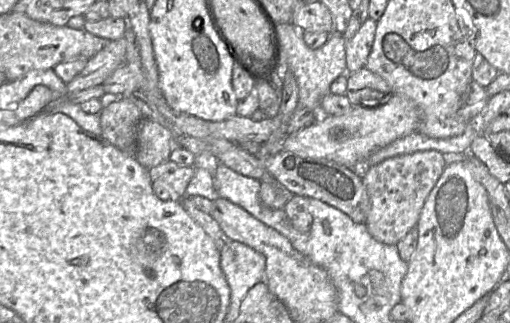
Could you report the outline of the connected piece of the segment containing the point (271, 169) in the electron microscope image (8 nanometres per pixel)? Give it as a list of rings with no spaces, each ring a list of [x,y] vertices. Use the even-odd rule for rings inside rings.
[[[280,151],[280,152],[278,152],[277,154],[275,154],[274,156],[271,156],[271,157],[269,157],[269,158],[260,158],[260,157],[258,157],[256,154],[252,154],[252,155],[256,156],[257,158],[259,158],[259,160],[262,162],[262,164],[263,164],[264,167],[267,169],[267,171],[268,171],[277,181],[279,181],[285,188],[287,188],[292,194],[294,194],[294,195],[301,195],[301,196],[305,196],[305,197],[310,197],[310,198],[318,199],[318,200],[320,200],[320,201],[322,201],[322,202],[324,202],[324,203],[327,203],[327,204],[329,204],[330,206],[333,206],[333,207],[339,209],[340,211],[344,212],[344,213],[345,213],[346,215],[348,215],[354,222],[359,223],[359,224],[365,224],[366,219],[367,219],[367,215],[368,215],[368,212],[369,212],[369,209],[370,209],[370,200],[369,200],[369,196],[368,196],[368,192],[367,192],[367,190],[366,190],[366,187],[364,186],[364,184],[363,184],[363,182],[362,182],[362,179],[361,179],[361,176],[362,176],[362,175],[357,174],[357,173],[355,172],[354,169],[347,168],[346,166],[343,166],[343,165],[341,165],[341,164],[338,164],[338,163],[336,163],[336,162],[334,162],[334,161],[327,160],[327,159],[321,159],[321,158],[301,158],[301,156],[298,156],[298,155],[296,155],[296,154],[294,154],[294,153],[286,152],[286,151]]]

